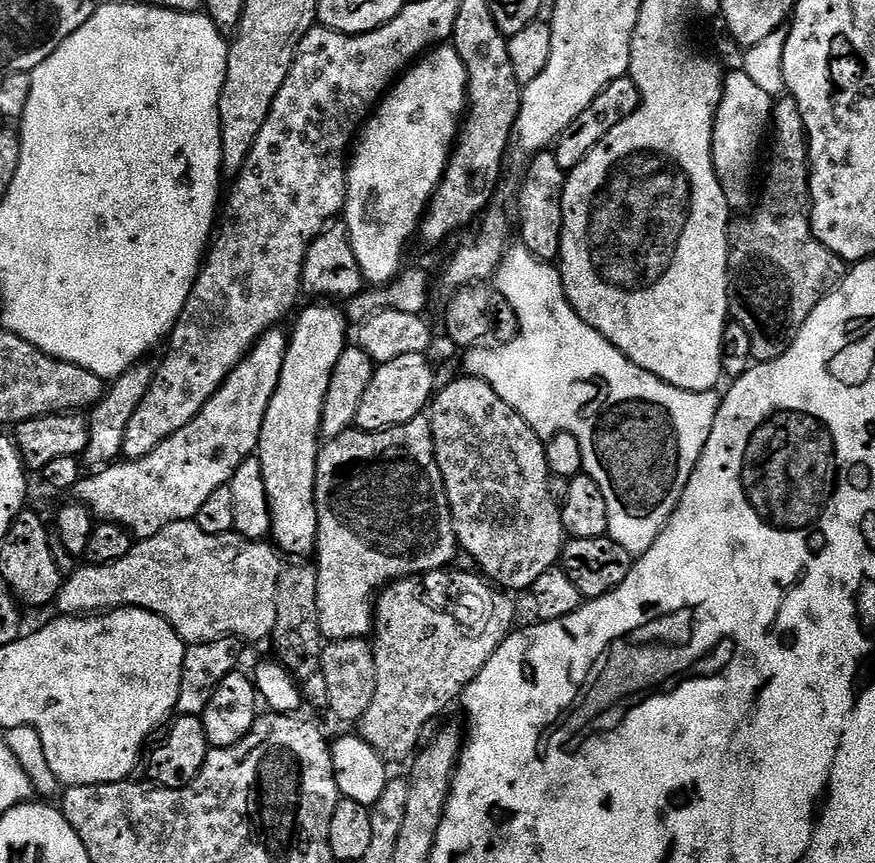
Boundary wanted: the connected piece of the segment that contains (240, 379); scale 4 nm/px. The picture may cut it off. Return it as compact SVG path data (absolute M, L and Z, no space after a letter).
M272 328L253 346L214 398L182 430L162 441L146 458L117 462L93 471L93 476L85 475L76 484L75 499L85 504L97 521L121 524L136 540L154 538L158 530L174 522L195 520L206 498L231 484L234 470L260 447L262 422L270 398L278 390L290 339L282 329Z

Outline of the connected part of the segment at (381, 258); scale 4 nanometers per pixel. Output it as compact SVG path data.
M437 46L419 57L393 83L363 125L348 165L348 197L342 220L348 225L354 258L358 258L358 266L369 285L389 284L405 267L404 247L417 235L428 203L444 178L448 157L462 127L467 99L468 71L462 58L455 47Z

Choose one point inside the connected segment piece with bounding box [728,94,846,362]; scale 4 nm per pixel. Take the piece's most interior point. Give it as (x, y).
(777, 271)

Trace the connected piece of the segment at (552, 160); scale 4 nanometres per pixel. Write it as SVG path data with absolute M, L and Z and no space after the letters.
M545 150L536 153L527 161L528 173L524 176L524 185L520 188L520 201L516 208L520 211L518 220L519 243L534 258L549 262L559 261L560 247L562 246L562 194L564 193L565 173L562 166L558 166L555 151Z

